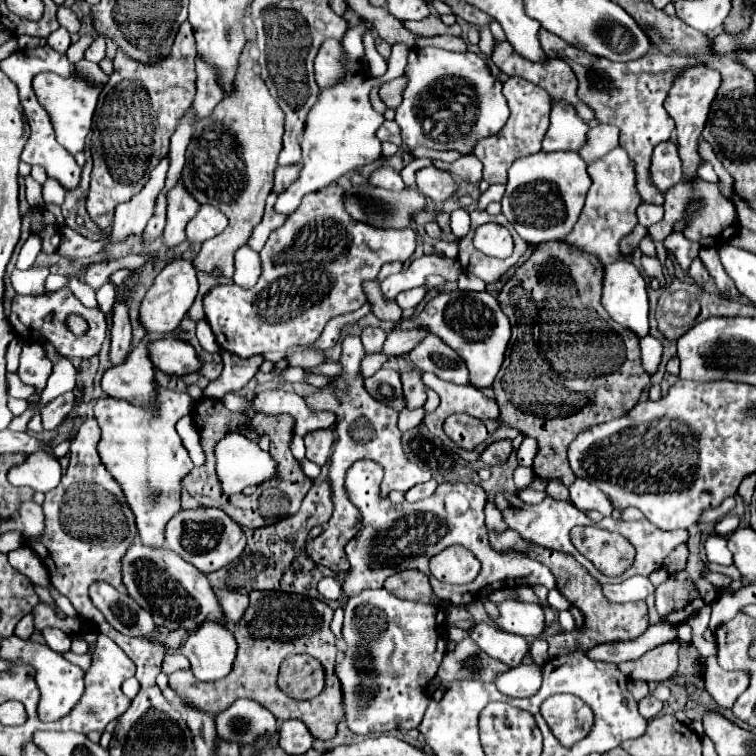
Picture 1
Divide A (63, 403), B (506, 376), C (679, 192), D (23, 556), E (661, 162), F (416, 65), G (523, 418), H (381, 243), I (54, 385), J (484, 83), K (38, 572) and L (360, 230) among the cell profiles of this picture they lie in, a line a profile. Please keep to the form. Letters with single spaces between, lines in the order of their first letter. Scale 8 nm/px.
A
B G
C
D K
E
F J
H L
I

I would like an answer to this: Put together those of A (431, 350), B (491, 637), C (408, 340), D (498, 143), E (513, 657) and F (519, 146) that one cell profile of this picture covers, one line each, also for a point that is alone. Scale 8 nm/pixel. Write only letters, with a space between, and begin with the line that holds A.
A
B E
C
D F

